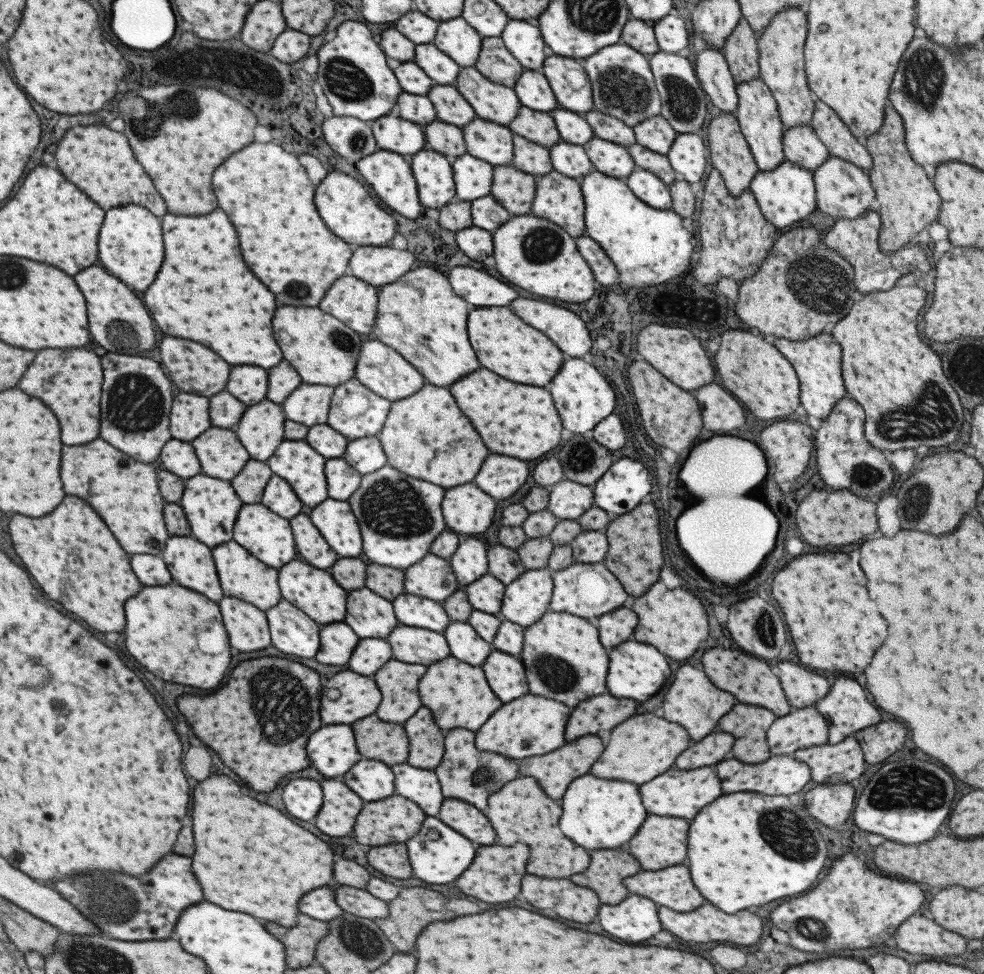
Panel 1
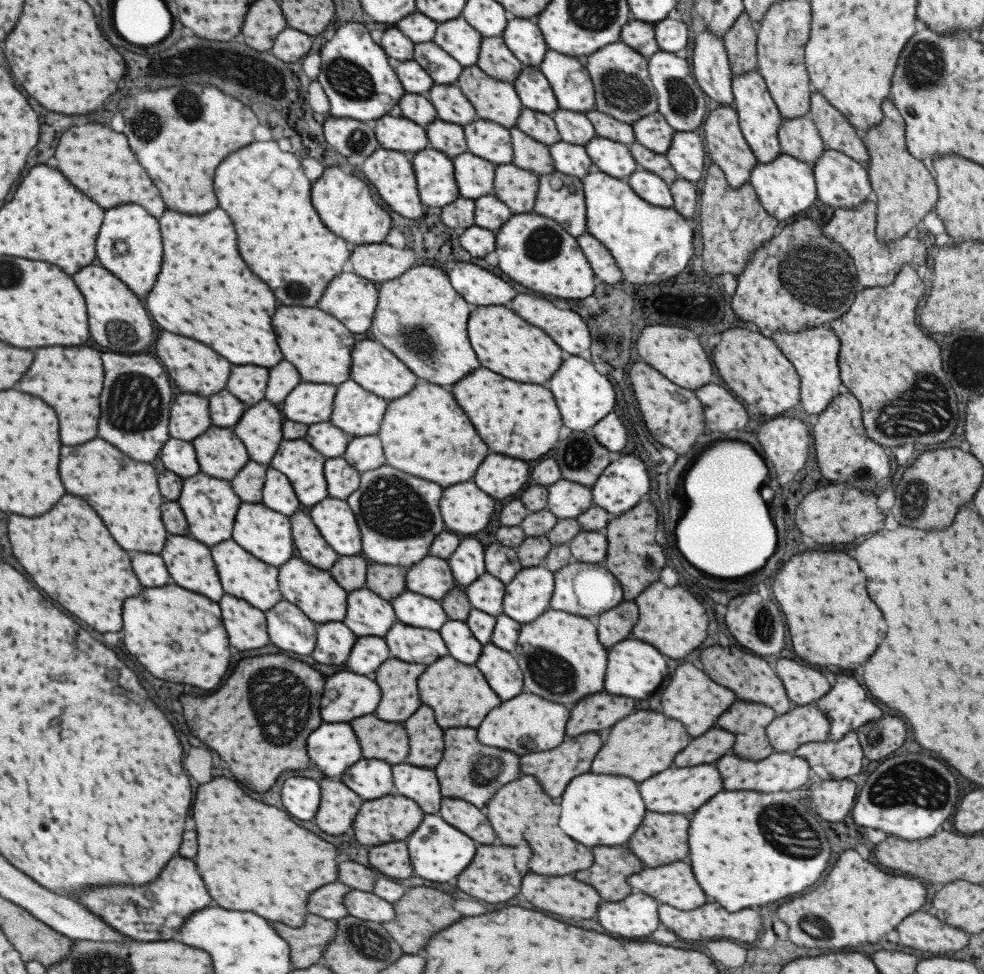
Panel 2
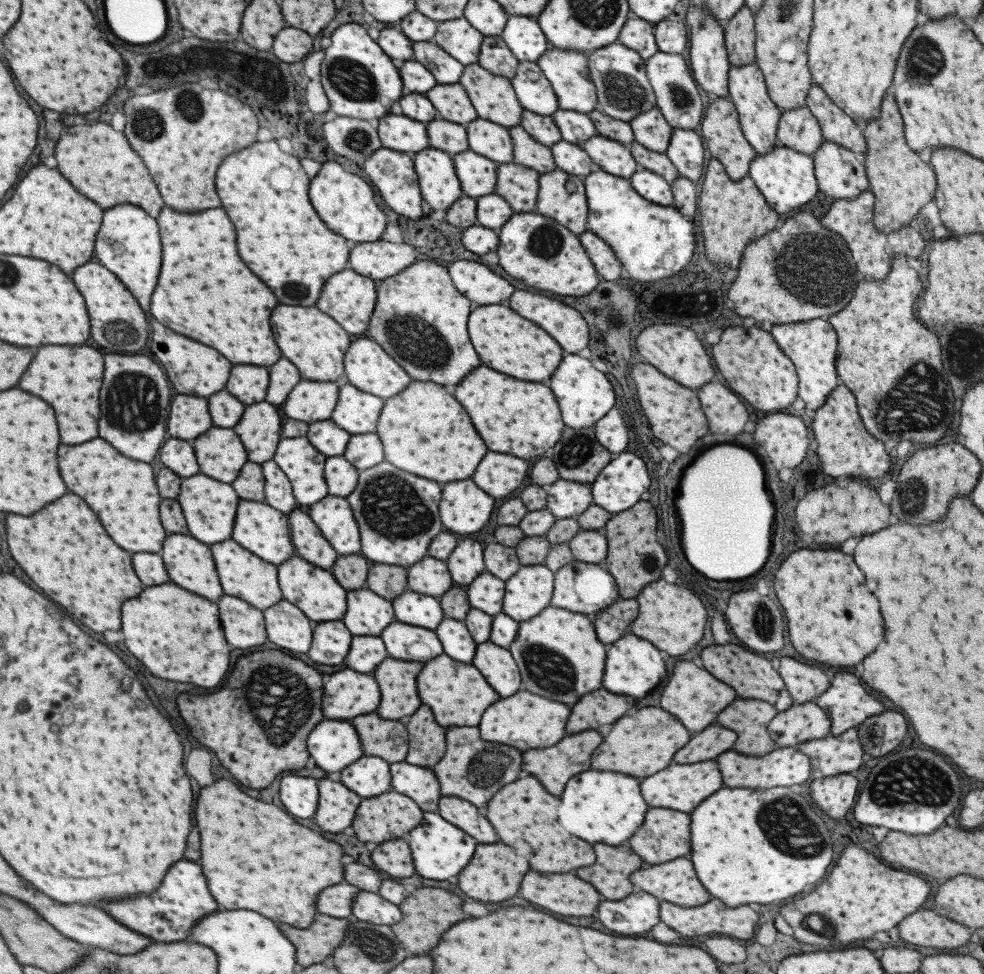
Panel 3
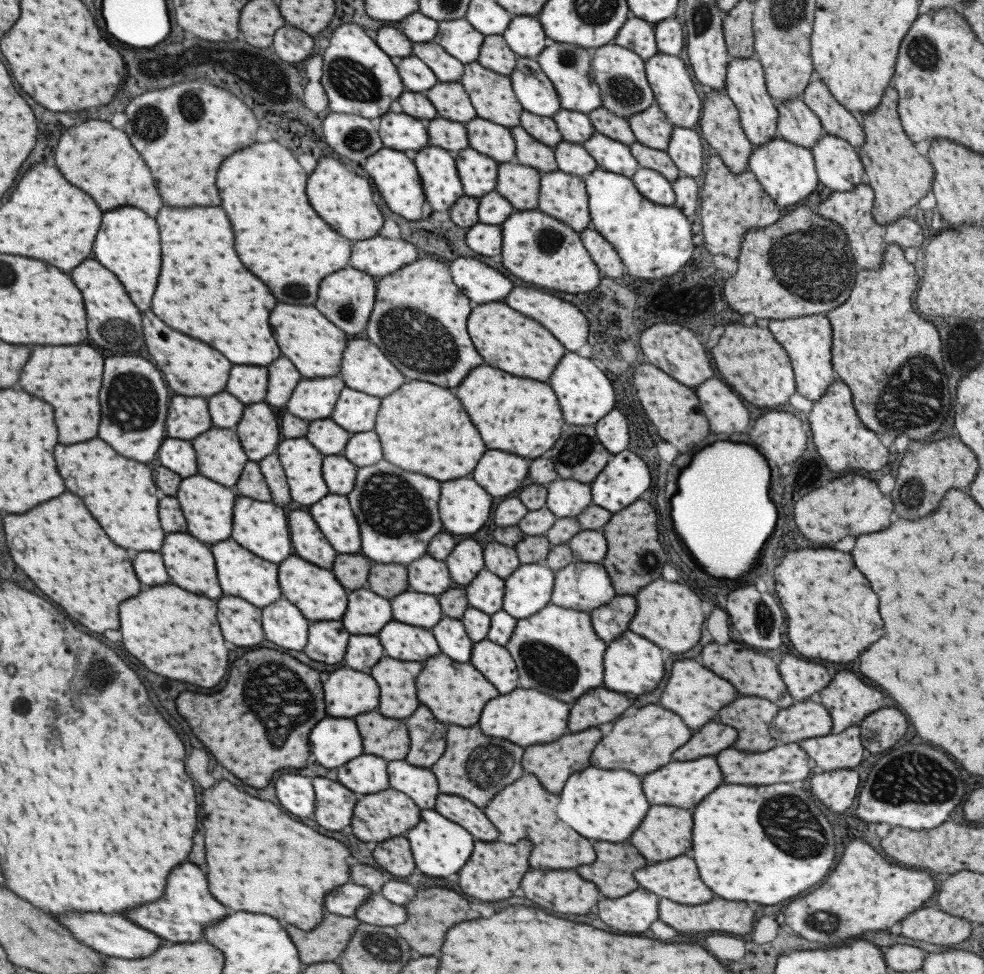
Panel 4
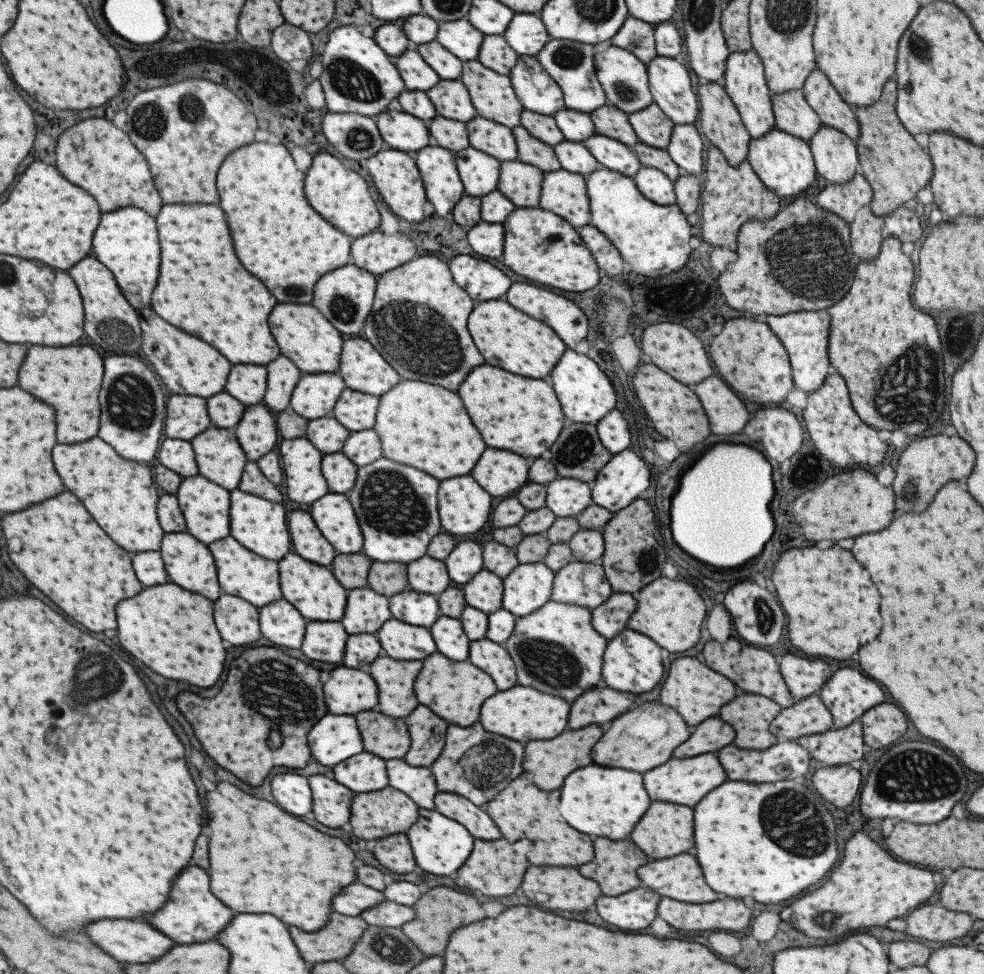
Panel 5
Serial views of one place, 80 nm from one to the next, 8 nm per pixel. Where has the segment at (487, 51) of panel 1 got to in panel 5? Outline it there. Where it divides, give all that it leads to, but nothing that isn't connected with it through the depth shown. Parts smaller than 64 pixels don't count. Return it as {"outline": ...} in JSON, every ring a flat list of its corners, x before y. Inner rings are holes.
{"outline":[[484,35,476,61,497,74,508,75,519,55,505,42,502,35]]}

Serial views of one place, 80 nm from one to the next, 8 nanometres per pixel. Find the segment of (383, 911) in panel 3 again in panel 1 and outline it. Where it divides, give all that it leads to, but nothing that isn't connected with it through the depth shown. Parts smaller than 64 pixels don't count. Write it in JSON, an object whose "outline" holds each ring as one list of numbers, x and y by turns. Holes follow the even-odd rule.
{"outline":[[335,886,335,904,342,912,366,919,380,919,387,914,386,903,371,896,365,889]]}

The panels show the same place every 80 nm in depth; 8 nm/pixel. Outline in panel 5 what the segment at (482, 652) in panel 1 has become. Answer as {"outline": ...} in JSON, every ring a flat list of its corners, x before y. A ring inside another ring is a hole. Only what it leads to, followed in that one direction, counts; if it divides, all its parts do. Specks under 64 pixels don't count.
{"outline":[[439,616,437,622,429,628,437,652,441,652,443,656,461,662,467,660,468,646,470,640,463,634,462,626,456,618,447,618,447,616]]}

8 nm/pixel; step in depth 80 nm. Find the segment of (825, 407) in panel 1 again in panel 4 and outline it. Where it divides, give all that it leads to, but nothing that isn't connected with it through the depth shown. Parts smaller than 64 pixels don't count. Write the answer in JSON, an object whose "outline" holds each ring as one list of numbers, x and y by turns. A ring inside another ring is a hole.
{"outline":[[800,316,799,318,771,319,767,322,767,330,773,334,773,339,787,352,793,372,795,372,795,388,801,394,815,403,824,390,836,378,831,367,831,332,832,328,826,316]]}

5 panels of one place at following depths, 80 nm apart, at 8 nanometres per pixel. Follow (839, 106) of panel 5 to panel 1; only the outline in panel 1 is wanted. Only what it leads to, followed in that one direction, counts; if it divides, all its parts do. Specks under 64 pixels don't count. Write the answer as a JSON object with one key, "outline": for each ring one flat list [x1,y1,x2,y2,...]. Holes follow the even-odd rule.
{"outline":[[814,98,814,111,809,125,829,155,842,158,865,171,870,168,872,158,862,141,852,135,830,106,817,98]]}

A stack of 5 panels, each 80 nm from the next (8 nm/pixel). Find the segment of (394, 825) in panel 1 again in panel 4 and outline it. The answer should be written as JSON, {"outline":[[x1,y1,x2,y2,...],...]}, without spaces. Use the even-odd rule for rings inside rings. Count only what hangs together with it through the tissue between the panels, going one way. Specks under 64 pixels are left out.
{"outline":[[389,788,389,790,381,790,379,794,367,794,355,804,351,828,353,828,353,836,357,836,361,842,371,842,371,840,381,842,391,836,403,834,417,822,419,822,419,808,411,802,411,798]]}

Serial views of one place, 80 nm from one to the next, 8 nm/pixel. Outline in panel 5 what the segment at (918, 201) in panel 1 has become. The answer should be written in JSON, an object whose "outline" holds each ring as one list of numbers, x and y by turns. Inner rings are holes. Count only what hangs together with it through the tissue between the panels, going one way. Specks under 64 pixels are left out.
{"outline":[[889,80,883,86,878,101,869,106,853,107,859,133,855,142,859,173,869,183,872,190,871,212,882,218,893,212,907,200,915,198,921,188,930,182,932,162,929,155,917,145,913,135,907,133,895,112,895,82]]}

